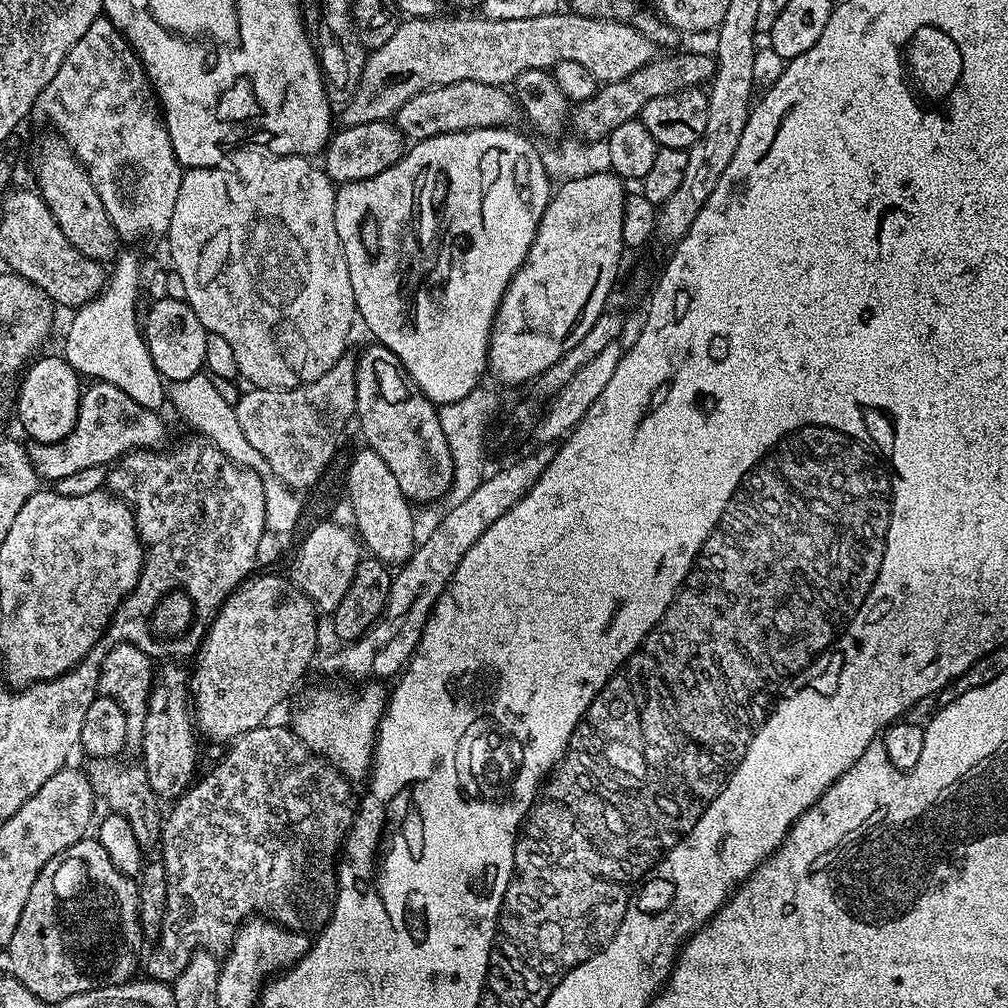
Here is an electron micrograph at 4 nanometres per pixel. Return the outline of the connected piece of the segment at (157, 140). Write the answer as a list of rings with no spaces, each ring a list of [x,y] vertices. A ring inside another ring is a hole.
[[[108,19],[90,22],[90,30],[74,42],[62,66],[58,66],[58,74],[54,74],[50,86],[36,99],[35,111],[41,112],[56,127],[55,131],[88,172],[121,241],[163,237],[167,233],[170,218],[174,218],[174,202],[178,202],[182,169],[170,146],[168,127],[164,125],[162,109],[148,81],[148,73],[126,37]]]

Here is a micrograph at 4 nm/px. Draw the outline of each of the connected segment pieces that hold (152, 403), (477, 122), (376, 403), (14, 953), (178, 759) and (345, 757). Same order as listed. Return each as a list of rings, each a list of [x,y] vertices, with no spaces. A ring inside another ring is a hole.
[[[121,251],[111,265],[104,291],[71,313],[62,355],[81,377],[89,376],[87,379],[92,382],[110,382],[110,386],[118,386],[122,394],[130,394],[143,408],[160,410],[166,404],[166,381],[150,358],[138,316],[136,320],[139,284],[139,258],[132,252]]]
[[[454,82],[453,84],[439,84],[437,88],[428,88],[425,92],[414,94],[406,106],[397,110],[394,123],[408,142],[423,142],[441,136],[442,134],[454,134],[465,132],[475,128],[507,128],[515,125],[518,118],[518,105],[516,97],[507,87],[487,84],[486,82]]]
[[[375,342],[369,345],[364,353],[356,356],[356,416],[360,420],[361,430],[364,431],[363,443],[376,451],[387,466],[390,466],[402,494],[409,502],[424,504],[427,500],[438,499],[439,496],[447,497],[452,486],[454,458],[446,442],[446,434],[442,434],[437,405],[416,389],[408,371],[401,366],[390,348],[383,348]]]
[[[85,838],[74,842],[74,846],[62,850],[62,854],[50,858],[50,862],[46,862],[46,866],[42,866],[38,878],[34,878],[34,886],[30,890],[30,898],[26,898],[26,906],[22,910],[22,918],[18,918],[18,926],[14,926],[14,938],[10,938],[6,955],[8,955],[8,964],[12,967],[9,968],[11,975],[15,976],[18,982],[22,982],[22,986],[26,986],[26,990],[30,990],[30,994],[34,994],[45,1006],[58,1006],[66,998],[70,998],[79,992],[89,992],[99,988],[127,984],[129,980],[137,975],[136,967],[139,964],[141,967],[142,952],[140,956],[140,943],[144,944],[145,940],[139,924],[139,890],[137,881],[133,877],[118,871],[114,866],[114,862],[110,862],[110,856],[106,854],[106,850],[102,850],[99,839]]]
[[[164,662],[152,675],[152,688],[148,696],[146,718],[139,735],[142,757],[140,763],[146,770],[147,781],[159,799],[177,799],[193,783],[196,773],[196,738],[194,710],[188,672],[176,662]]]
[[[365,683],[361,687],[364,689],[353,696],[330,688],[320,688],[293,714],[290,721],[290,727],[300,741],[311,752],[323,756],[341,777],[349,781],[363,781],[372,770],[376,731],[380,729],[380,717],[384,715],[386,703],[386,692],[376,684],[379,683]]]

